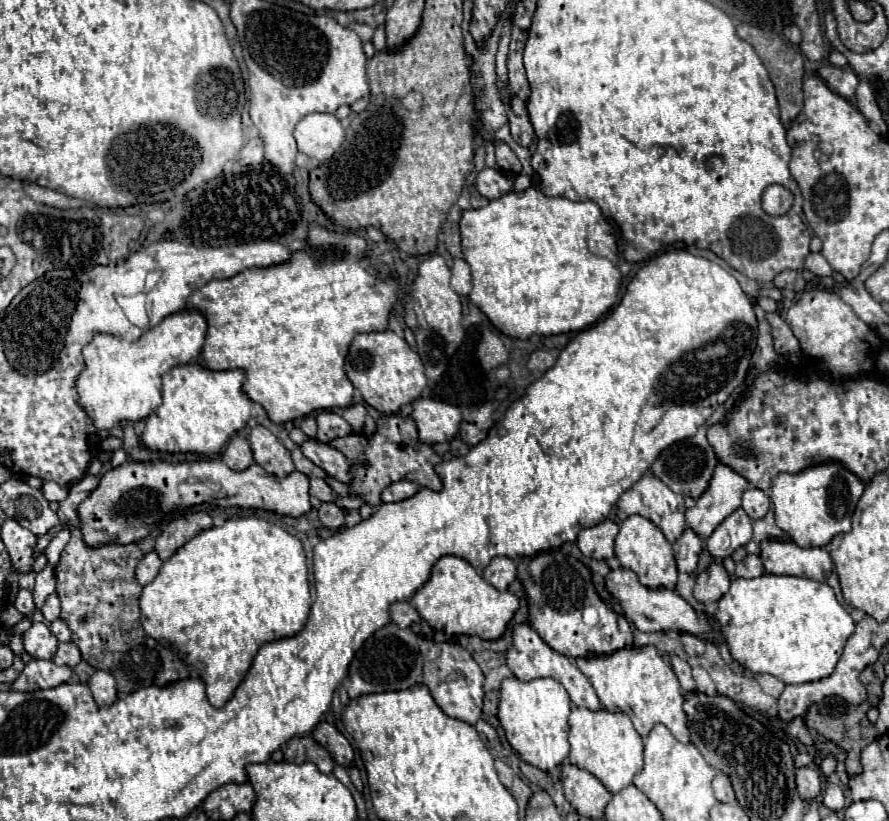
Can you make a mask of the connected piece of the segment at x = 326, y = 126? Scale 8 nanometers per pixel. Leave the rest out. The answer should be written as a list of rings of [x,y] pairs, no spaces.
[[[307,114],[295,126],[299,152],[309,158],[329,160],[345,140],[345,128],[333,114]]]

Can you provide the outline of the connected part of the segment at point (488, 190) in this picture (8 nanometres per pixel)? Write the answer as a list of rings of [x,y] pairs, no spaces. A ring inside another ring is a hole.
[[[483,168],[483,170],[477,174],[475,188],[479,190],[481,196],[493,200],[493,198],[499,198],[499,196],[507,194],[507,192],[513,188],[513,180],[511,180],[507,174],[499,172],[499,170]]]

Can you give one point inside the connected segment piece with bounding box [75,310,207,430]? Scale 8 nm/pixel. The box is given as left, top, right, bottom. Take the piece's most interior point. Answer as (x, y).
(121, 382)

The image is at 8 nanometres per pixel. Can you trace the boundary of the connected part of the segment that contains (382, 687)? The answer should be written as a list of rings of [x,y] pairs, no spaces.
[[[391,622],[367,638],[363,648],[355,654],[349,672],[351,674],[343,682],[349,698],[425,684],[431,690],[433,700],[437,700],[437,706],[447,716],[467,724],[475,724],[481,718],[485,676],[471,654],[459,644],[425,640],[423,636],[413,634],[409,628],[399,628]]]

